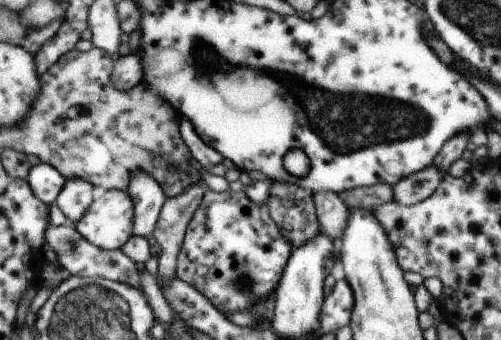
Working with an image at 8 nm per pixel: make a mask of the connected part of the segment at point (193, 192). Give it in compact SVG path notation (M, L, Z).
M201 182L186 187L180 195L166 198L160 208L151 236L160 245L157 258L156 283L168 283L175 275L177 253L192 214L207 189Z

